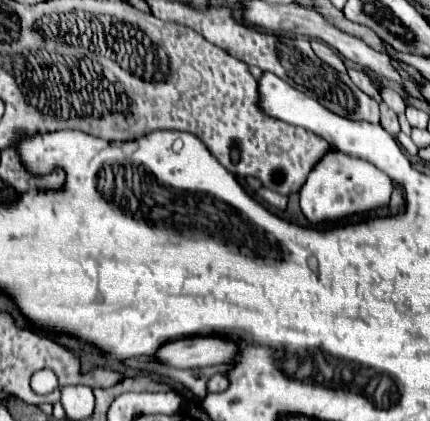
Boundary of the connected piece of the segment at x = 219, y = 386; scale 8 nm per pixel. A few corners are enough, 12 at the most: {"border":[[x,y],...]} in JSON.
{"border":[[216,374],[208,382],[208,392],[224,392],[230,380]]}

